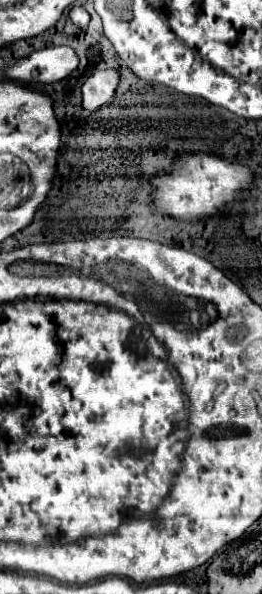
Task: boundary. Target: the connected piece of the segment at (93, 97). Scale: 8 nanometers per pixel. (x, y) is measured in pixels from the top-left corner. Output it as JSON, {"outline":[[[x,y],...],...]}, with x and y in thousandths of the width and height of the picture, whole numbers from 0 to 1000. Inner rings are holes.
{"outline":[[[370,120],[317,140],[317,184],[363,187],[401,177],[454,143],[447,120]]]}

